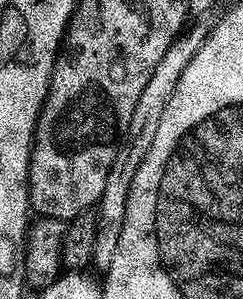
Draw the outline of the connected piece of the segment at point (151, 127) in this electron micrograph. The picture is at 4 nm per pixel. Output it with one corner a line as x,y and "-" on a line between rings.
185,28
179,37
175,37
166,47
166,55
162,55
158,67
154,67
154,75
142,87
142,96
134,106
134,115
130,115
130,127
126,140
121,144
118,155
114,155
114,163
110,163
110,175
106,175
106,188
102,190
98,206
98,239
96,240
95,265
107,271
110,259
114,259
114,247
118,247
118,235
122,235
122,223
126,223
126,203
130,195
130,187
134,187
134,175
138,175
138,167
142,167
142,159
146,159
146,151
150,151
150,143
154,143
154,135
158,131
158,122
162,119
162,111
166,111
166,103
170,103
170,95
174,95
174,87
178,87
178,79
182,79
182,71
186,71
186,63
194,59
198,47
202,47
205,30

